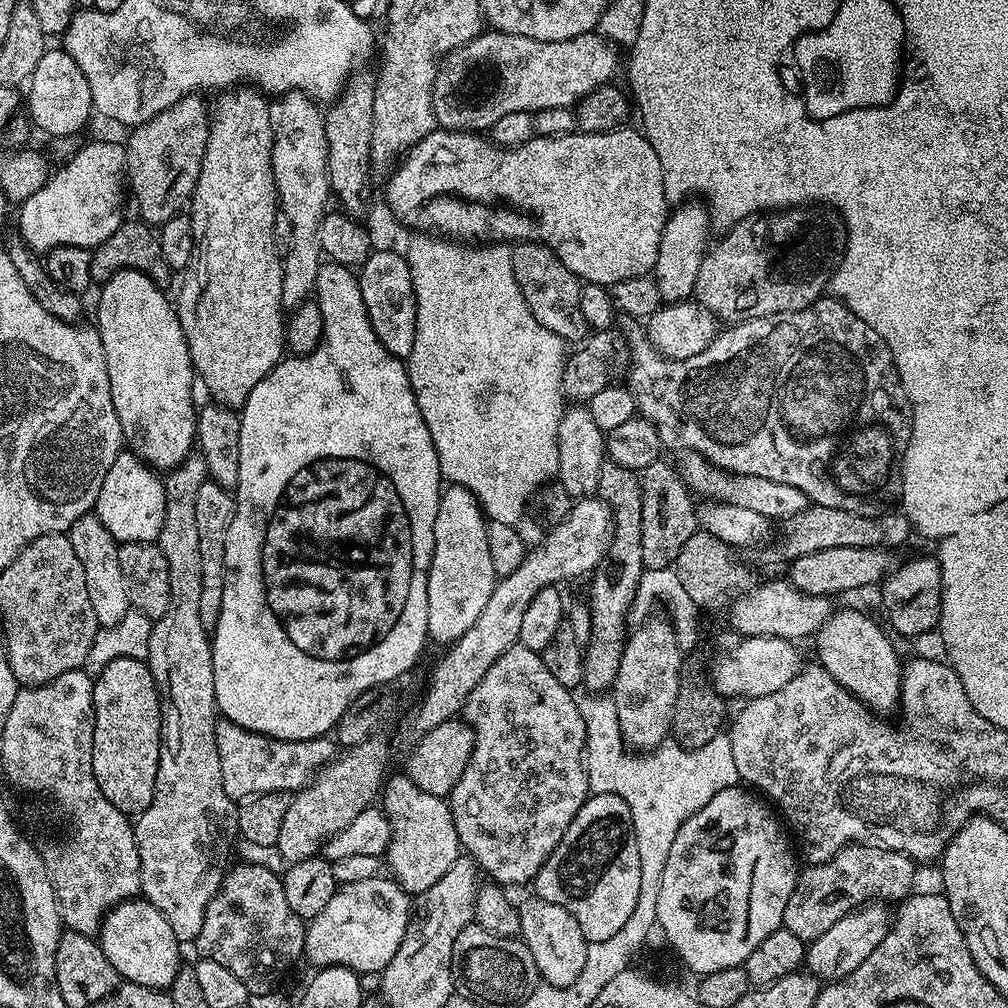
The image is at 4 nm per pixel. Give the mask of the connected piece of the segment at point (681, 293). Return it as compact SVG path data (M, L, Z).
M676 206L669 211L668 221L658 246L658 256L654 269L654 279L660 291L661 301L669 304L676 304L680 300L689 299L695 293L698 270L702 266L704 253L710 247L710 239L708 240L710 217L707 207L684 207L688 206Z

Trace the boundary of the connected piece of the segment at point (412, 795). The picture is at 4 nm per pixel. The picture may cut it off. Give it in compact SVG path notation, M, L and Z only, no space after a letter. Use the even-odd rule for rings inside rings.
M400 774L400 776L389 775L385 779L382 785L383 800L382 811L384 817L390 822L392 831L392 841L388 844L386 853L387 867L388 864L392 867L391 875L396 883L402 885L405 892L409 894L419 894L430 890L430 886L434 886L434 882L438 882L438 878L442 878L442 874L446 874L446 870L450 870L450 866L454 866L454 862L462 855L458 830L454 826L454 818L448 808L447 799L434 794L426 794L426 790L414 786L414 782L407 774Z

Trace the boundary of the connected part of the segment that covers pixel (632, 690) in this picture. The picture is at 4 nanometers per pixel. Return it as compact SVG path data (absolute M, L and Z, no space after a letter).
M649 615L636 629L631 629L624 642L624 653L618 666L610 695L616 707L616 717L624 743L632 750L659 748L669 739L672 730L674 702L680 693L682 649L676 641L671 619L667 615Z

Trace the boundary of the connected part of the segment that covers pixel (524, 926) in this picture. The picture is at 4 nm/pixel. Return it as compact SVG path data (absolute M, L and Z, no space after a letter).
M531 899L519 905L519 939L524 941L530 954L534 954L534 966L540 972L543 983L570 986L570 982L574 982L574 978L582 974L582 966L586 966L588 939L582 934L582 926L578 926L570 910L562 910L562 906L554 906L554 902Z

